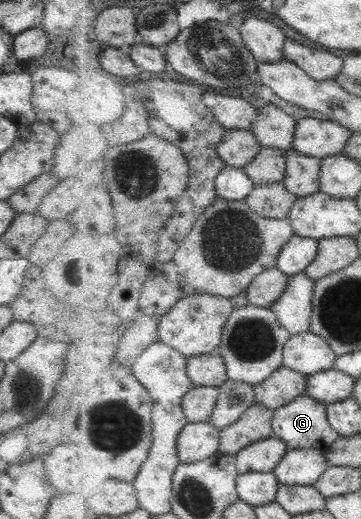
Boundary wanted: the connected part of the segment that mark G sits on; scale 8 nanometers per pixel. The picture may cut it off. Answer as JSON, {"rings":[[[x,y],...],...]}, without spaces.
{"rings":[[[307,394],[298,396],[291,403],[275,411],[276,414],[272,420],[274,437],[284,441],[289,449],[314,448],[325,454],[341,438],[341,435],[329,423],[328,405],[315,400],[312,396]]]}

